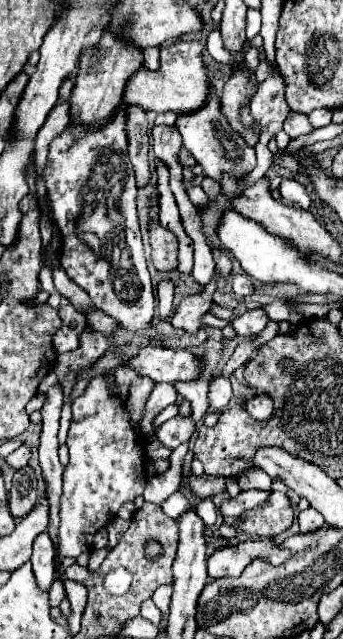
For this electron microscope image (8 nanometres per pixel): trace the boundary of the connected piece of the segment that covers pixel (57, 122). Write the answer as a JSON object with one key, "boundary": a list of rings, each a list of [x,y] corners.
{"boundary":[[[62,101],[58,103],[52,113],[48,115],[46,123],[40,127],[38,135],[36,135],[36,147],[34,147],[34,165],[36,165],[36,171],[40,175],[44,163],[46,163],[46,155],[48,155],[48,145],[50,141],[60,135],[70,123],[70,117],[68,117],[68,103]]]}

